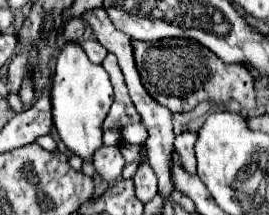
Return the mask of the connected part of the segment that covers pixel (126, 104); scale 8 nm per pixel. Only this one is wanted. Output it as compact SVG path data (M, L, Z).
M107 55L103 59L103 69L109 73L111 77L111 83L113 83L113 89L115 89L115 101L111 105L111 111L107 113L105 117L105 123L103 123L103 131L107 129L123 129L125 125L131 125L131 123L139 123L139 115L137 115L137 109L133 107L133 101L129 99L129 93L127 93L127 85L125 85L125 79L123 79L123 73L117 65L117 59L115 55Z

